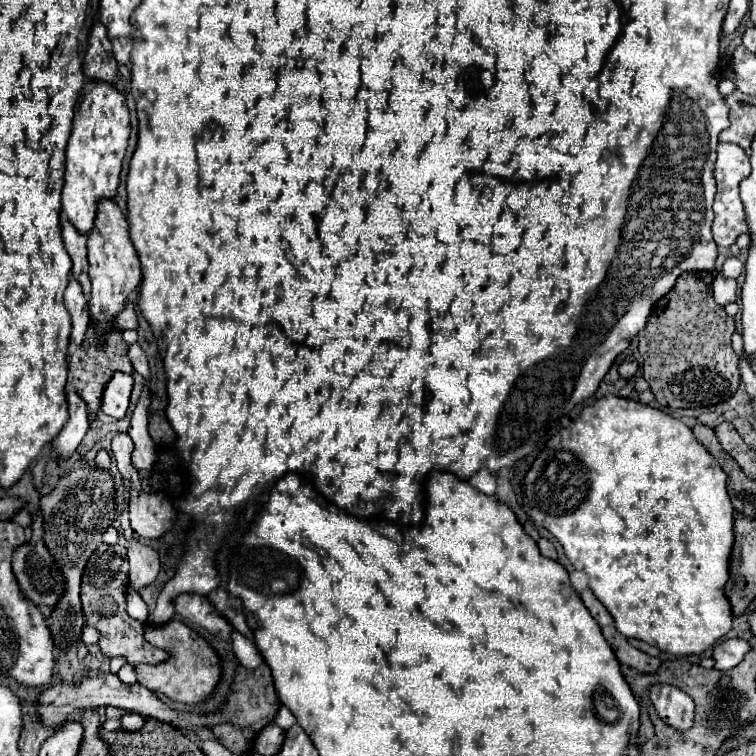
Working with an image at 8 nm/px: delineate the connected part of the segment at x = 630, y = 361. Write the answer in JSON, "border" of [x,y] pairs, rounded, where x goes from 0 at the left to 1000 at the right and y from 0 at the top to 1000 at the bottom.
{"border":[[[831,471],[820,484],[817,484],[817,492],[820,492],[820,497],[823,500],[836,500],[839,495],[841,495],[841,489],[844,489],[844,479],[841,479],[841,474],[839,471]]]}

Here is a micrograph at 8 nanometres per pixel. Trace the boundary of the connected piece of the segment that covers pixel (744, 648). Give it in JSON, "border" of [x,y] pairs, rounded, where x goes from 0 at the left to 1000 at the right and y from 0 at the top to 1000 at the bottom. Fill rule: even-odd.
{"border":[[[963,844],[958,849],[952,849],[944,857],[944,873],[947,873],[947,886],[963,889],[971,881],[979,878],[979,873],[987,868],[987,862],[992,860],[992,849],[984,844]]]}

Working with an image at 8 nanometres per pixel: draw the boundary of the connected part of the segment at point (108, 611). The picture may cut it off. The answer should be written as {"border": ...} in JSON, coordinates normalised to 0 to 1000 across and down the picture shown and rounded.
{"border":[[[132,720],[122,738],[114,746],[111,762],[108,762],[108,804],[114,815],[114,825],[127,831],[132,836],[130,854],[138,868],[164,868],[169,878],[209,878],[212,873],[220,873],[220,862],[209,860],[201,852],[190,852],[192,827],[169,815],[167,810],[167,783],[169,783],[169,728],[161,720],[146,722]]]}

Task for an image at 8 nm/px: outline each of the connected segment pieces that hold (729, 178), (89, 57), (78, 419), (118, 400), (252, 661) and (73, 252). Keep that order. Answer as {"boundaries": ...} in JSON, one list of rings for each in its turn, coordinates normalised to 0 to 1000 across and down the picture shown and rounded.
{"boundaries":[[[[952,190],[950,193],[950,212],[944,220],[944,235],[950,243],[950,254],[947,254],[947,265],[944,265],[944,296],[942,296],[944,320],[950,325],[966,328],[974,320],[976,310],[989,307],[989,299],[984,291],[984,275],[979,267],[979,257],[976,257],[976,243],[981,235],[989,233],[989,228],[992,228],[989,206],[984,204],[984,198],[976,190]]],[[[127,29],[116,48],[116,66],[111,74],[111,98],[122,106],[130,103],[130,106],[151,108],[153,93],[156,93],[156,82],[148,71],[143,42],[135,29]]],[[[98,513],[90,519],[90,540],[93,540],[93,556],[90,556],[87,566],[82,566],[79,574],[74,577],[74,582],[69,585],[71,593],[77,595],[77,601],[85,606],[90,606],[103,593],[114,569],[119,566],[116,537],[111,534],[111,529],[106,526],[106,521]]],[[[151,492],[148,503],[140,508],[135,521],[135,542],[148,553],[164,553],[172,532],[175,516],[175,497],[164,492]]],[[[317,836],[307,839],[307,854],[310,854],[310,865],[312,865],[312,870],[317,873],[320,881],[341,884],[344,878],[349,878],[349,870],[341,862],[341,857],[336,854],[336,849],[323,844]]],[[[82,288],[82,315],[85,315],[85,328],[90,331],[95,341],[95,365],[108,376],[111,392],[119,397],[119,368],[116,368],[116,336],[114,336],[114,317],[116,312],[103,307],[90,288]]]]}

